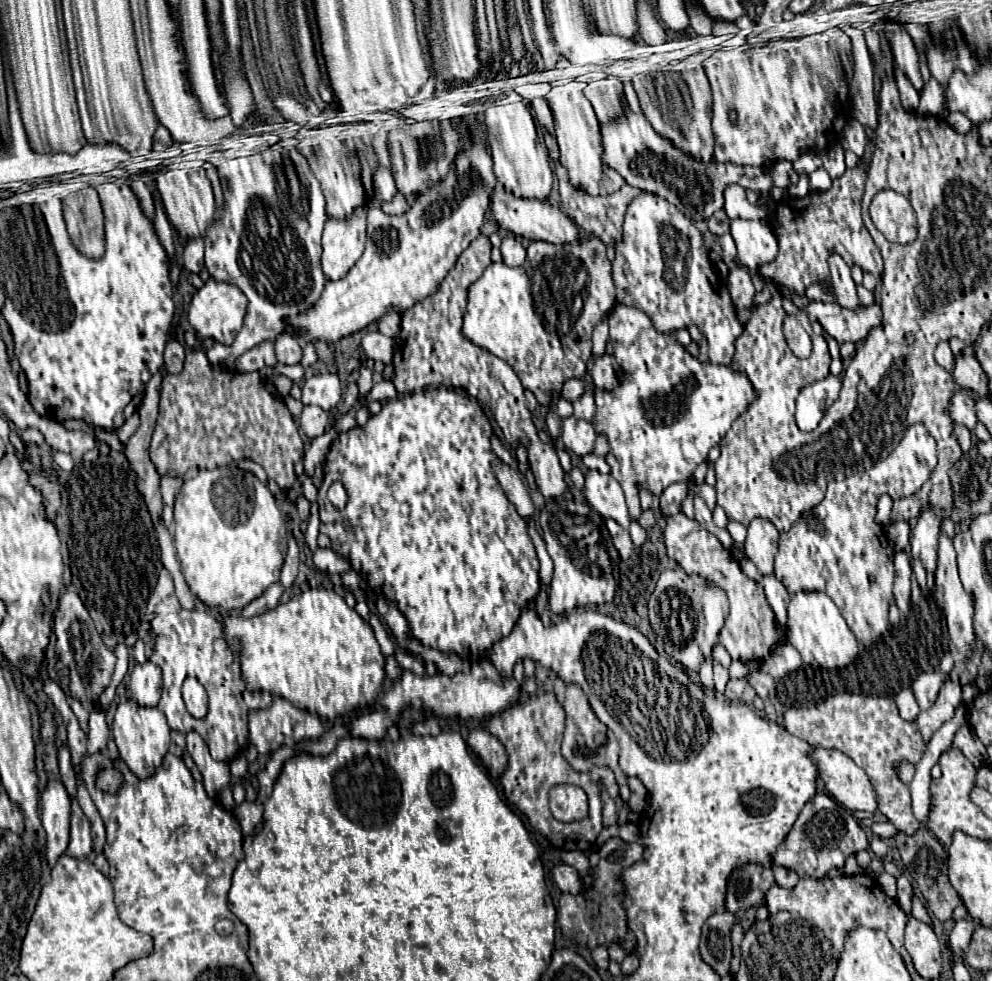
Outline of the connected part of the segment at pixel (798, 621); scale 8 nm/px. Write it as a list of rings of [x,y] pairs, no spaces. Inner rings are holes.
[[[797,592],[791,596],[791,602],[787,606],[785,640],[793,644],[805,664],[813,668],[845,668],[857,658],[859,652],[853,632],[845,624],[835,602],[825,592]]]

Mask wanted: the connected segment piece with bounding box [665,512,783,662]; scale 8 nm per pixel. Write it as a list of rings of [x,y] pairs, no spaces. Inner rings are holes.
[[[683,512],[667,518],[665,546],[667,546],[667,554],[669,556],[673,554],[673,558],[685,572],[697,572],[707,582],[715,582],[727,592],[731,610],[719,634],[719,642],[727,648],[731,658],[741,660],[741,662],[765,660],[771,654],[771,650],[783,640],[783,628],[777,624],[773,610],[769,608],[759,584],[749,580],[741,572],[739,564],[729,556],[729,552],[723,548],[723,544],[713,534],[701,528],[697,520],[687,518]]]

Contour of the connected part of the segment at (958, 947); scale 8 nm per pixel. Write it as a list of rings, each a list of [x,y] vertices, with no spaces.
[[[971,918],[957,920],[957,924],[955,924],[955,928],[953,928],[951,936],[949,936],[953,952],[965,952],[969,948],[969,940],[971,940],[973,930],[975,930],[975,922]]]

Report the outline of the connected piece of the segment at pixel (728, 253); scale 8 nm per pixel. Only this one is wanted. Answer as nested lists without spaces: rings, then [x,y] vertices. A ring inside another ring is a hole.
[[[726,233],[719,237],[719,244],[724,257],[734,261],[736,259],[736,245],[730,233]]]

